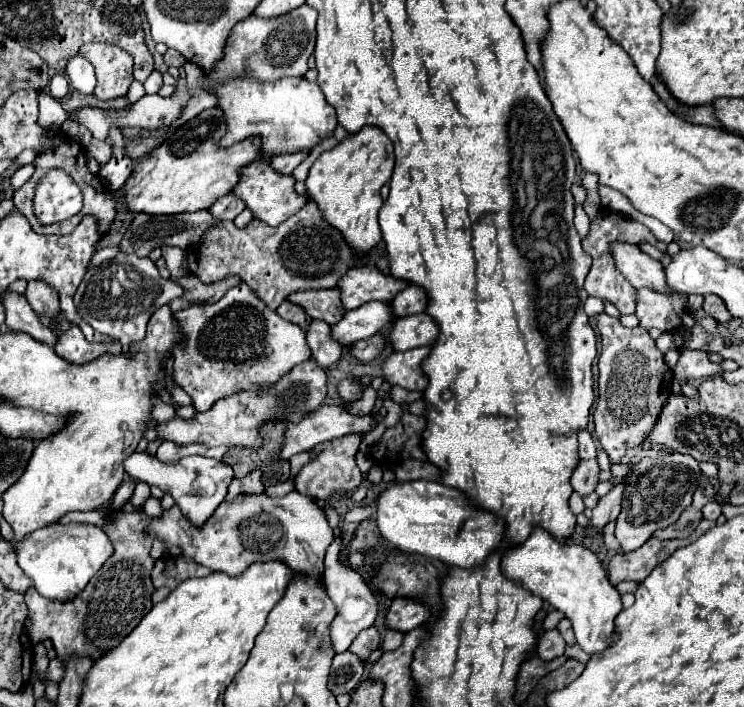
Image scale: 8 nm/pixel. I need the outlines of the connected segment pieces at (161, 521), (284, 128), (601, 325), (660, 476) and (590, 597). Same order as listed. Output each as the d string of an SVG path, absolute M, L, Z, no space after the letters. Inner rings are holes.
M292 491L286 497L270 497L266 493L238 495L234 501L220 503L216 513L202 527L194 527L182 515L180 507L172 505L148 523L146 533L168 547L180 547L184 557L212 572L238 575L254 561L282 559L296 571L314 573L316 579L324 573L324 553L334 539L322 507L298 491ZM308 553L314 553L314 563Z
M304 77L282 79L276 83L260 83L254 79L232 79L226 85L218 85L212 93L216 93L220 97L218 105L224 109L226 123L228 123L228 131L220 143L222 147L230 147L246 137L260 135L262 137L262 153L270 153L270 155L294 153L298 149L312 149L322 137L328 137L334 131L334 127L338 125L336 113L334 113L332 105L326 103L320 87L316 83L306 81Z
M600 313L596 321L602 337L602 351L598 357L598 401L594 407L594 425L610 461L620 463L626 451L638 447L654 427L658 409L662 409L666 397L672 393L674 375L646 329L628 329L616 317L606 313Z
M662 453L654 457L642 457L630 463L628 473L622 477L626 483L622 511L616 519L616 539L624 553L642 547L656 529L674 525L680 513L692 503L692 495L700 483L700 463L682 453Z
M534 525L524 543L502 549L500 569L506 579L522 585L532 595L562 611L572 621L572 629L582 651L592 655L610 645L614 635L614 617L620 613L622 601L592 549L572 541L558 541L546 529Z

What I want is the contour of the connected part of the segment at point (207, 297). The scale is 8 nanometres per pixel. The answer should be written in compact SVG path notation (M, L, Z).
M186 275L186 277L176 279L176 283L180 283L186 293L180 299L170 301L168 305L172 311L182 311L194 303L216 303L222 297L222 293L226 293L234 285L240 285L242 279L236 275L228 275L226 279L222 279L218 283L202 283L194 275Z

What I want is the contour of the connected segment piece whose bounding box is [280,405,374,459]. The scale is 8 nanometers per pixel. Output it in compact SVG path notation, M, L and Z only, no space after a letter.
M322 405L310 417L304 417L298 425L290 425L284 433L284 447L280 459L290 459L296 453L308 451L318 443L332 441L350 433L362 435L374 429L374 417L352 415L344 405Z

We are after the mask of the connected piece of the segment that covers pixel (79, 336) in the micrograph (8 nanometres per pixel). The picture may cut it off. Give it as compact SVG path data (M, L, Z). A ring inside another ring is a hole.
M72 325L68 331L64 331L62 335L58 335L58 341L54 345L54 351L58 355L62 355L62 359L66 361L72 361L72 363L86 363L86 361L92 361L96 357L100 357L102 353L120 353L122 351L122 345L118 339L112 339L112 341L88 341L82 333L82 329L78 329L78 325Z

